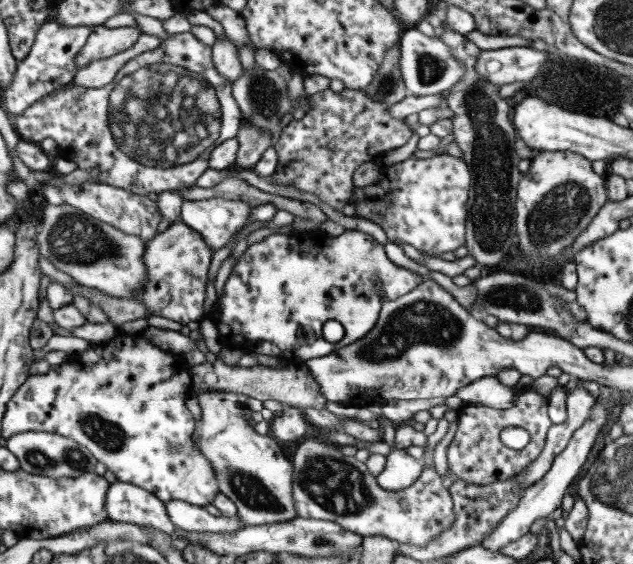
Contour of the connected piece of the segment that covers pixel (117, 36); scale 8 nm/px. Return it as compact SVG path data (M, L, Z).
M96 25L89 34L87 43L83 49L75 56L75 67L82 70L86 64L93 60L108 58L119 52L128 50L139 40L139 36L144 33L140 26L119 27L109 29L103 25Z

